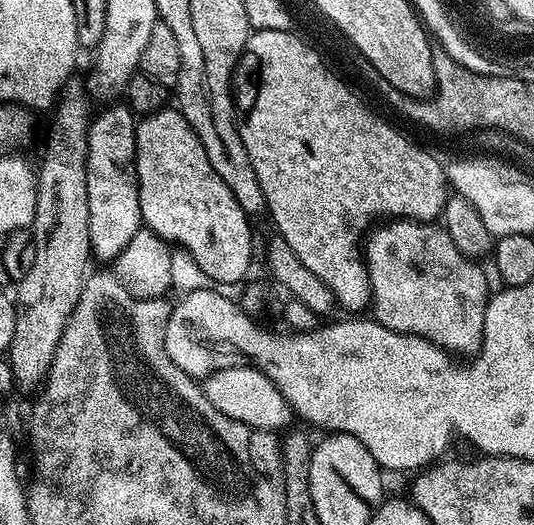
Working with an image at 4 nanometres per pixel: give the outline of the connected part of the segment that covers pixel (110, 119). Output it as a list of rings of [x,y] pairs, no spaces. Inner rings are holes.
[[[110,106],[90,123],[86,183],[88,184],[88,236],[93,257],[107,264],[129,246],[129,241],[143,225],[138,195],[138,173],[134,157],[136,115],[129,106]]]

